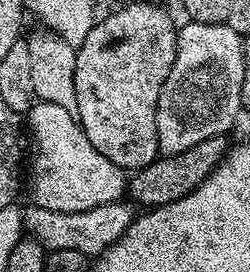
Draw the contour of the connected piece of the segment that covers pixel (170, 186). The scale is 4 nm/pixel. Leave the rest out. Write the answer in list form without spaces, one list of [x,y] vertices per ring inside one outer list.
[[[214,135],[193,145],[187,151],[172,155],[160,154],[158,159],[154,159],[152,163],[130,176],[126,190],[130,202],[135,205],[140,203],[140,208],[150,209],[169,205],[173,201],[181,201],[181,197],[193,193],[193,189],[197,189],[197,185],[201,185],[201,181],[205,181],[205,177],[209,177],[213,169],[217,169],[217,165],[229,150],[227,141],[224,136]]]

